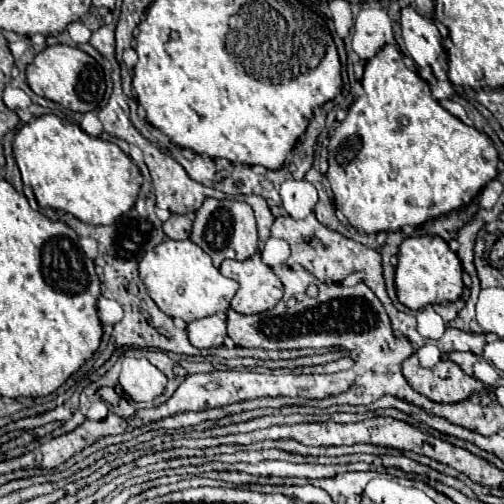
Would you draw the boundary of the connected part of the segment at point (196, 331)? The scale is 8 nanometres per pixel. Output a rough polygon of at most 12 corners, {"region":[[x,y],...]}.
{"region":[[222,314],[194,320],[186,326],[196,348],[222,346],[226,318]]}

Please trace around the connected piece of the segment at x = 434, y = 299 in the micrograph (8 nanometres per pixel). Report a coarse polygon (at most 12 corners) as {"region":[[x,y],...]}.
{"region":[[440,236],[400,244],[396,296],[410,310],[454,302],[462,264]]}

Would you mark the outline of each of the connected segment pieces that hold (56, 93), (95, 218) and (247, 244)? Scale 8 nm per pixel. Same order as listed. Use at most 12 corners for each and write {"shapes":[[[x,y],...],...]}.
{"shapes":[[[48,46],[26,66],[34,94],[96,112],[102,66],[80,48]],[[54,114],[14,138],[38,204],[108,226],[142,174]],[[206,198],[190,240],[212,258],[258,252],[254,210]]]}

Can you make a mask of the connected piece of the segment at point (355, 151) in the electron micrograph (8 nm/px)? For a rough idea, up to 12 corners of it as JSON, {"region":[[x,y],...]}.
{"region":[[394,44],[328,144],[336,208],[368,234],[458,212],[492,140]]}

